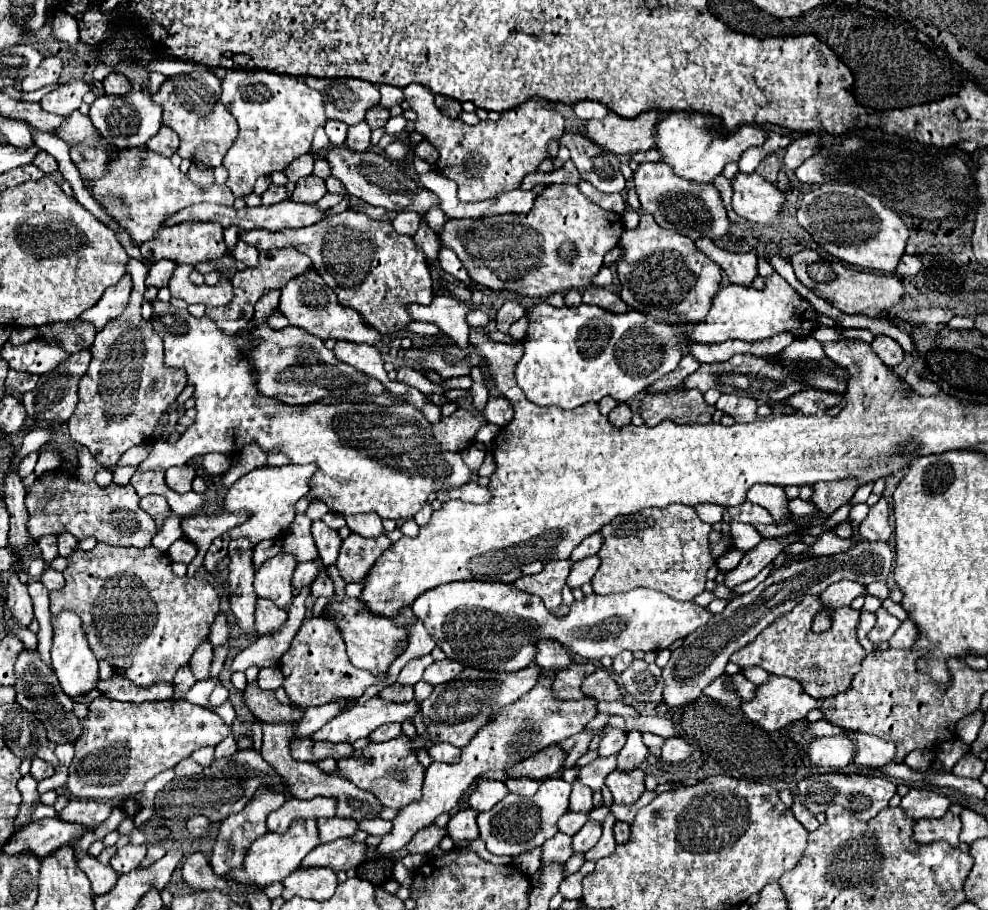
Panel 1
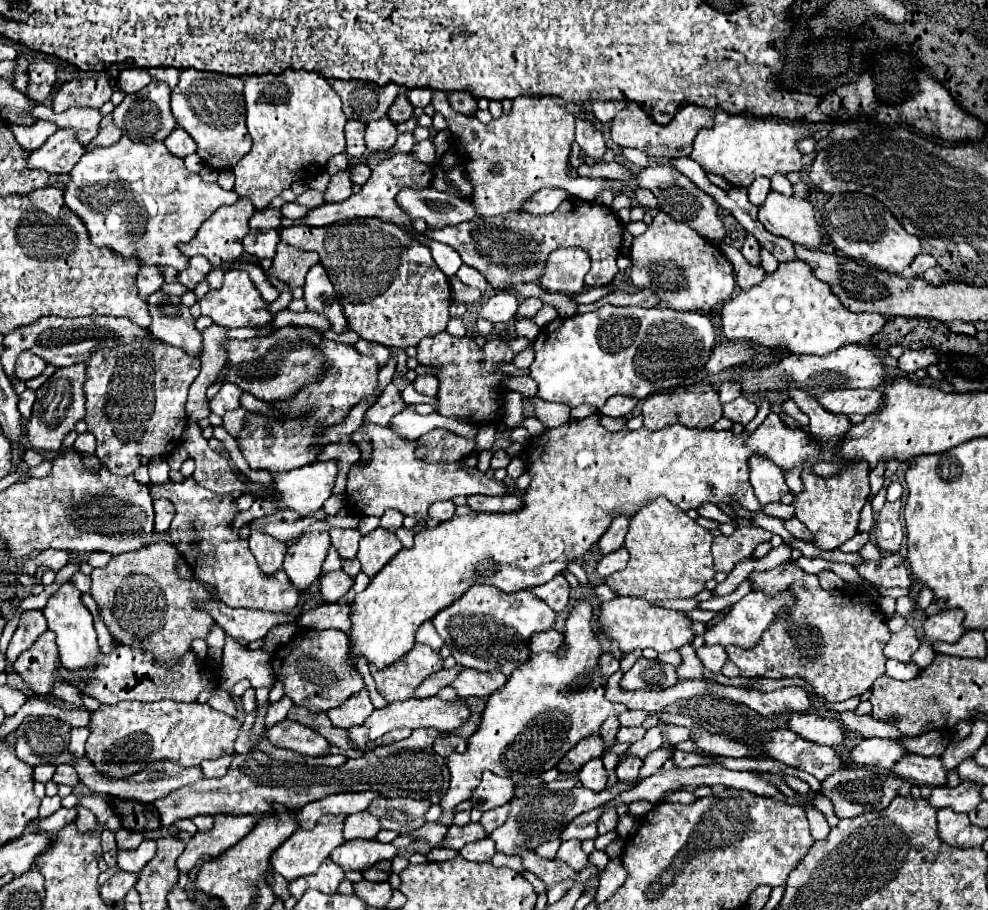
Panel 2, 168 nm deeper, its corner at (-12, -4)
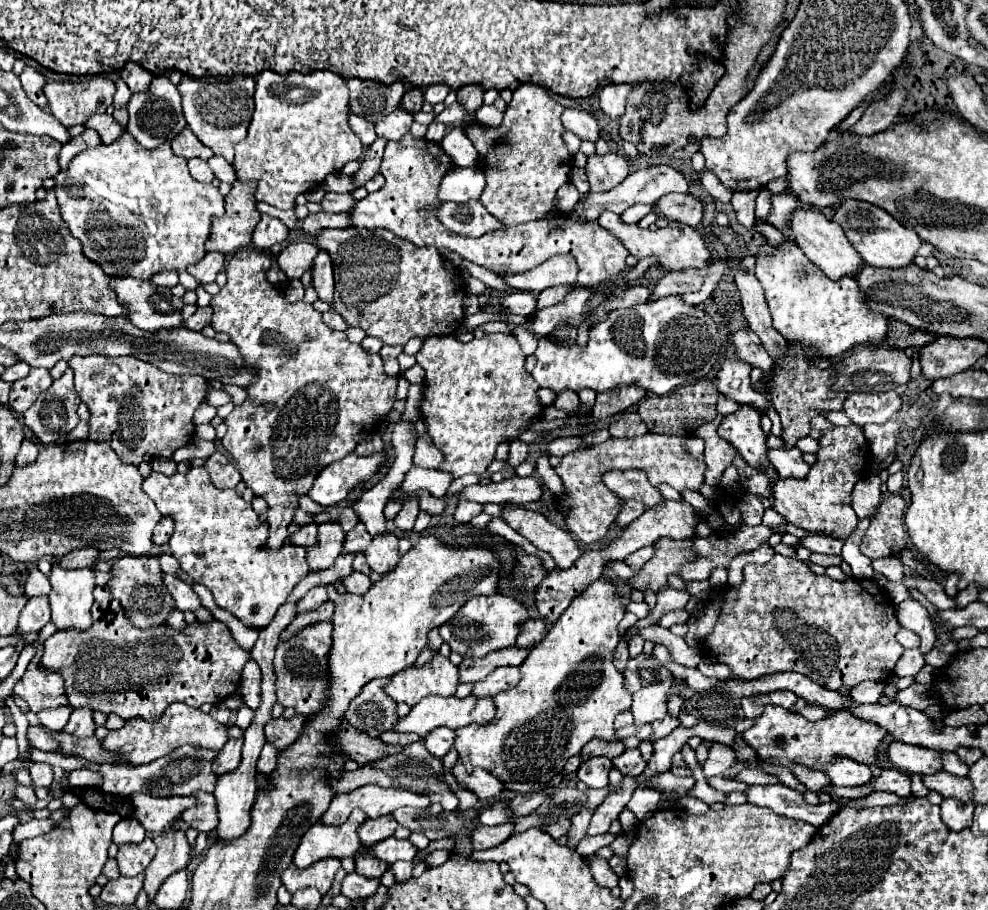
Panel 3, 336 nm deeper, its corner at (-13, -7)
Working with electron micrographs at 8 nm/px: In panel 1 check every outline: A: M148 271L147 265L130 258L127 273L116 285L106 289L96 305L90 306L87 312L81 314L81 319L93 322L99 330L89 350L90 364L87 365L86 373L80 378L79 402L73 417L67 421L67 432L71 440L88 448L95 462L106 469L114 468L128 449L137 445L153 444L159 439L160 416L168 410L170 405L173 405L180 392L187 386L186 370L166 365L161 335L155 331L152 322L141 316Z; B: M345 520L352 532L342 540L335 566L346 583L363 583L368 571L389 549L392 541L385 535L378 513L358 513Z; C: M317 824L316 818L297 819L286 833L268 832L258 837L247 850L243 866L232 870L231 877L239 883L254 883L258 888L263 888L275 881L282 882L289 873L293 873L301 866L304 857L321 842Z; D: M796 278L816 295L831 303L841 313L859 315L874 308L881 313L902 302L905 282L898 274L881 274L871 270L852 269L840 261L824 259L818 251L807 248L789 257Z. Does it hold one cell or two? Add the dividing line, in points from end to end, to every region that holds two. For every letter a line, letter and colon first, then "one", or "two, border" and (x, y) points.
A: two, border (127, 271), (132, 278), (132, 290), (127, 304), (120, 314), (99, 330)
B: two, border (351, 533), (357, 532), (366, 537), (384, 533)
C: one
D: one

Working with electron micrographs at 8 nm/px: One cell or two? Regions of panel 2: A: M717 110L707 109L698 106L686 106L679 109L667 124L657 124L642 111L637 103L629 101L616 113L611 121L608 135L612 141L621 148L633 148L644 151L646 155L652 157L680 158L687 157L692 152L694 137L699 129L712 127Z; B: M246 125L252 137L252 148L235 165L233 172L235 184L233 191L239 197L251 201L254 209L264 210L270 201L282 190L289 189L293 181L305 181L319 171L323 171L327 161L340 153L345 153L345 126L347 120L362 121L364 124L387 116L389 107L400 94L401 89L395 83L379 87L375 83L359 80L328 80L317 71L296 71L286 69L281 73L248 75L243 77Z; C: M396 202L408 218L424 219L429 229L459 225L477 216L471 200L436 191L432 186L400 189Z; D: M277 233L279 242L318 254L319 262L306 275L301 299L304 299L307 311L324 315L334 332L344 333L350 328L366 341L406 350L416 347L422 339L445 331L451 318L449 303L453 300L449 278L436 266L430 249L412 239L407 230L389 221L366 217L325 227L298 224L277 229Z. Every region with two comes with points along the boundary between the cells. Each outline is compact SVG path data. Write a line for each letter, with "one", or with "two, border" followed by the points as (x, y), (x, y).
A: one
B: two, border (332, 81), (330, 83), (331, 86), (341, 100), (342, 112), (347, 119)
C: one
D: two, border (319, 261), (329, 278), (337, 300), (342, 307), (346, 324), (349, 327)

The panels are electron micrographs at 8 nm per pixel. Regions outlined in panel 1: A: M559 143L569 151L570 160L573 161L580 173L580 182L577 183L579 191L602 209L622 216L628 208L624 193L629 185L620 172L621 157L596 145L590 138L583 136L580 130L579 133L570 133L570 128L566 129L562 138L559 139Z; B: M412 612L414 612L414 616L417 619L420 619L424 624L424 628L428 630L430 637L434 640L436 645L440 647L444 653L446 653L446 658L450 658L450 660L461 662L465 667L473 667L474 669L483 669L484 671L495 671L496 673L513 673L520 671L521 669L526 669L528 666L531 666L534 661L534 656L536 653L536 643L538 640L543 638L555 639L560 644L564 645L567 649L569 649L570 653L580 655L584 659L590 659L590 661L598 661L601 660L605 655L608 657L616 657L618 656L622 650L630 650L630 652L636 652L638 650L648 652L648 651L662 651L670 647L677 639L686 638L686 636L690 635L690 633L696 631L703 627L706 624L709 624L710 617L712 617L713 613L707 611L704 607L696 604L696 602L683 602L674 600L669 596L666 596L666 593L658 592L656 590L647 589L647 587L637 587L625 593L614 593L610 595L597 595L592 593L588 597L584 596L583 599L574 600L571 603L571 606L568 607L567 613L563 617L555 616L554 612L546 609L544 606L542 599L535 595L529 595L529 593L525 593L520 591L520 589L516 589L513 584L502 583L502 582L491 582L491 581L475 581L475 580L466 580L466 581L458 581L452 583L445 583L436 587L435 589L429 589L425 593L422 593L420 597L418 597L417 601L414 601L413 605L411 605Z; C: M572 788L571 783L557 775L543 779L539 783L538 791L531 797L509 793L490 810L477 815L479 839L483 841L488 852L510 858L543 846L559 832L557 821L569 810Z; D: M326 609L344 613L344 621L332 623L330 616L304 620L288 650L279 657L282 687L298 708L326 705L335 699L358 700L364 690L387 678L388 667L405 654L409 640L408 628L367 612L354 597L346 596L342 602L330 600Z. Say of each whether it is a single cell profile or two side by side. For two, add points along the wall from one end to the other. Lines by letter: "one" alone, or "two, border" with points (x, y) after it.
A: two, border (581, 178), (584, 178), (603, 192), (623, 193)
B: one
C: one
D: two, border (338, 623), (337, 627), (349, 660), (356, 667), (375, 675), (386, 674)

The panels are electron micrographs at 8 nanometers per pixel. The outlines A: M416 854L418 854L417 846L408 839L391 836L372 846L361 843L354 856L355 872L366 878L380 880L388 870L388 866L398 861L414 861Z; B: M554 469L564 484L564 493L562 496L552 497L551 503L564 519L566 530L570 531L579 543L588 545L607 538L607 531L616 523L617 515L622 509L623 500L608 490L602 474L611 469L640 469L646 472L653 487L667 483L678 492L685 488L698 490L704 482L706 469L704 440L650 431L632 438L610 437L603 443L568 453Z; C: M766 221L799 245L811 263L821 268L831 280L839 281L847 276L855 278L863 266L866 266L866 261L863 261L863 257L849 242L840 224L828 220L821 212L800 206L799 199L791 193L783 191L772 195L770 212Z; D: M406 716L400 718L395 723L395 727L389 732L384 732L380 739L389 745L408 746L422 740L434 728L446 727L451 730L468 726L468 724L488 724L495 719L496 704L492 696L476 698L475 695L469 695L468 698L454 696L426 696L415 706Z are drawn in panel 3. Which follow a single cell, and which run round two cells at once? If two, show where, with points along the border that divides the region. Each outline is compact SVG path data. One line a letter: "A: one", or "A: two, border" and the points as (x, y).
A: two, border (371, 846), (367, 851), (388, 865)
B: one
C: two, border (802, 207), (797, 208), (789, 216), (787, 235)
D: two, border (392, 730), (414, 732), (421, 739)

